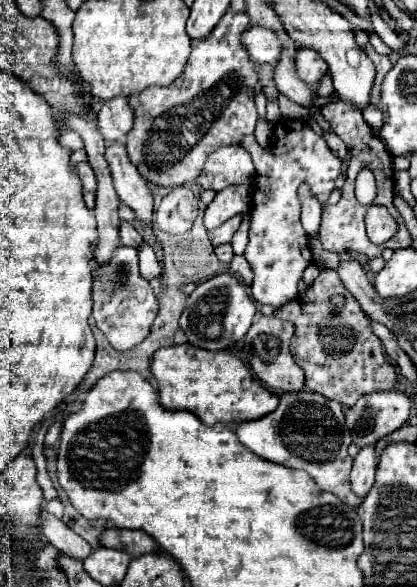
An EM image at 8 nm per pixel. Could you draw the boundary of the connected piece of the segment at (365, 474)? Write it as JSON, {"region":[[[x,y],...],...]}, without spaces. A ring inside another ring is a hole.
{"region":[[[374,447],[360,449],[358,457],[354,459],[354,467],[352,467],[352,475],[350,475],[352,491],[354,491],[356,497],[364,499],[368,495],[368,491],[374,485],[374,471],[376,471]]]}

